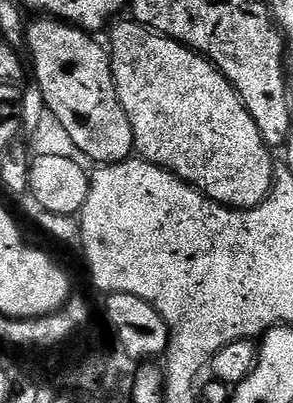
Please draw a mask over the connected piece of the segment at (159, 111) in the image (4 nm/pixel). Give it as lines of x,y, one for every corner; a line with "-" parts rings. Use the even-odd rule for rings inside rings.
115,21
110,24
111,43
109,42
109,54
111,56
111,72
115,78
115,88
117,97
129,117
129,125
133,125
133,137
135,138
135,151
138,158
147,160
148,163
155,163
158,167
165,167
179,178
184,179
197,188
198,191
208,195
213,201
223,203
227,207
237,207
240,211
261,205
271,193
271,184
275,181
276,160
271,160
272,148
268,147
261,137
261,129
257,129
257,121
249,117
249,109
241,101
241,97
235,91
235,86
215,68
215,64
206,55
199,54
198,51
185,47
175,39
166,39
157,31
152,31
150,27
142,27
139,23
128,21
119,23

